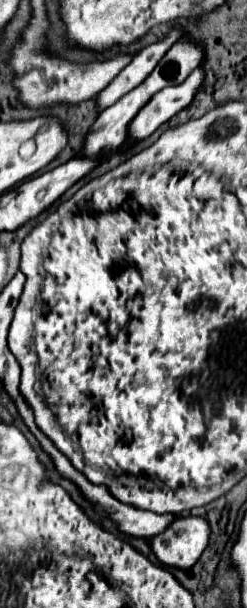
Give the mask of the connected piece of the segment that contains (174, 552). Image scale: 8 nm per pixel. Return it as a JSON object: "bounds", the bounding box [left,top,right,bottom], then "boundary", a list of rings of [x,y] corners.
{"bounds":[149,518,209,568],"boundary":[[[175,518],[165,532],[149,538],[149,542],[163,566],[189,568],[207,548],[209,534],[209,524],[203,518]]]}

